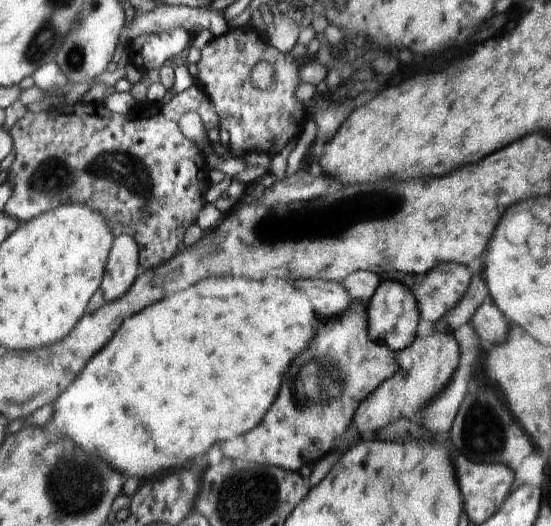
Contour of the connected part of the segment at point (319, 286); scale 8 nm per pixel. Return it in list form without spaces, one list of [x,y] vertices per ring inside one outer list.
[[[297,280],[291,284],[307,294],[307,298],[313,302],[315,312],[325,314],[327,318],[345,312],[353,301],[341,283],[327,282],[327,280]]]

